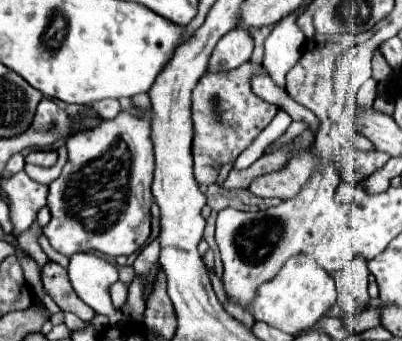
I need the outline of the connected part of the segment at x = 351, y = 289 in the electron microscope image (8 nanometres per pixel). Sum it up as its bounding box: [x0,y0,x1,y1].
[326,259,370,319]

